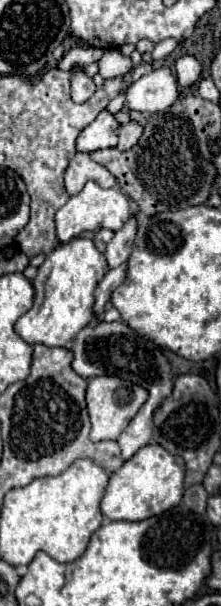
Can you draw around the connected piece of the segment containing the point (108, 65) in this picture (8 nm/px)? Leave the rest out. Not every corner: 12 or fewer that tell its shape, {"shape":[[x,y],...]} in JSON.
{"shape":[[106,50],[98,64],[104,78],[133,69],[130,57]]}

